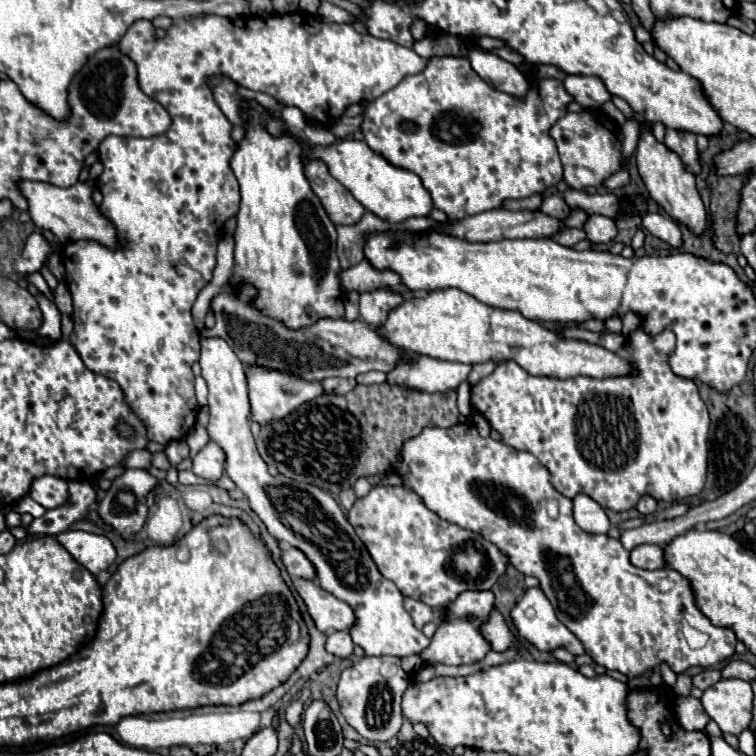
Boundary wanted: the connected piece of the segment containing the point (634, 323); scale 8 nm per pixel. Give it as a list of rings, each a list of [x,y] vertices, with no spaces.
[[[628,312],[623,317],[622,334],[626,338],[625,345],[628,345],[628,337],[636,331],[640,325],[640,318],[634,312]]]

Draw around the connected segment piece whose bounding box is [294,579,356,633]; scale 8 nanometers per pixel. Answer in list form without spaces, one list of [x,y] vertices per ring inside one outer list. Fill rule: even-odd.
[[[296,579],[294,585],[320,631],[328,633],[352,629],[352,623],[356,623],[356,615],[352,615],[352,607],[348,607],[348,603],[336,599],[334,595],[328,595],[328,591],[324,591],[314,581]]]

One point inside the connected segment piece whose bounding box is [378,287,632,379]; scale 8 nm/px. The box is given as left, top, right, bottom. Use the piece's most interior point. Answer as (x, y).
(448, 324)

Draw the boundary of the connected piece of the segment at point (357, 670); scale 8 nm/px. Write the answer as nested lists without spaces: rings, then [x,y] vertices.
[[[388,655],[386,657],[362,657],[356,665],[342,671],[338,691],[336,691],[342,715],[368,741],[388,741],[388,739],[392,739],[402,727],[402,707],[400,707],[400,703],[402,703],[404,691],[408,689],[408,679],[410,677],[402,671],[398,657],[388,657]]]

